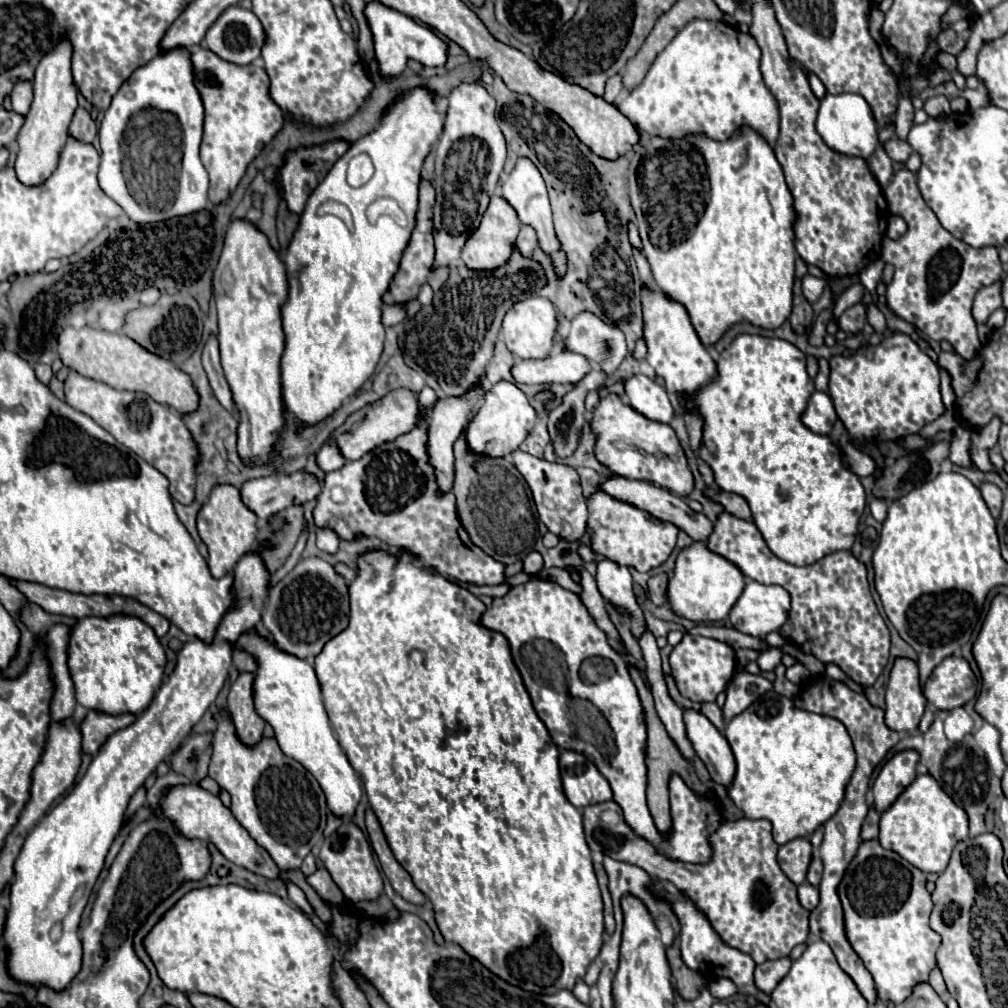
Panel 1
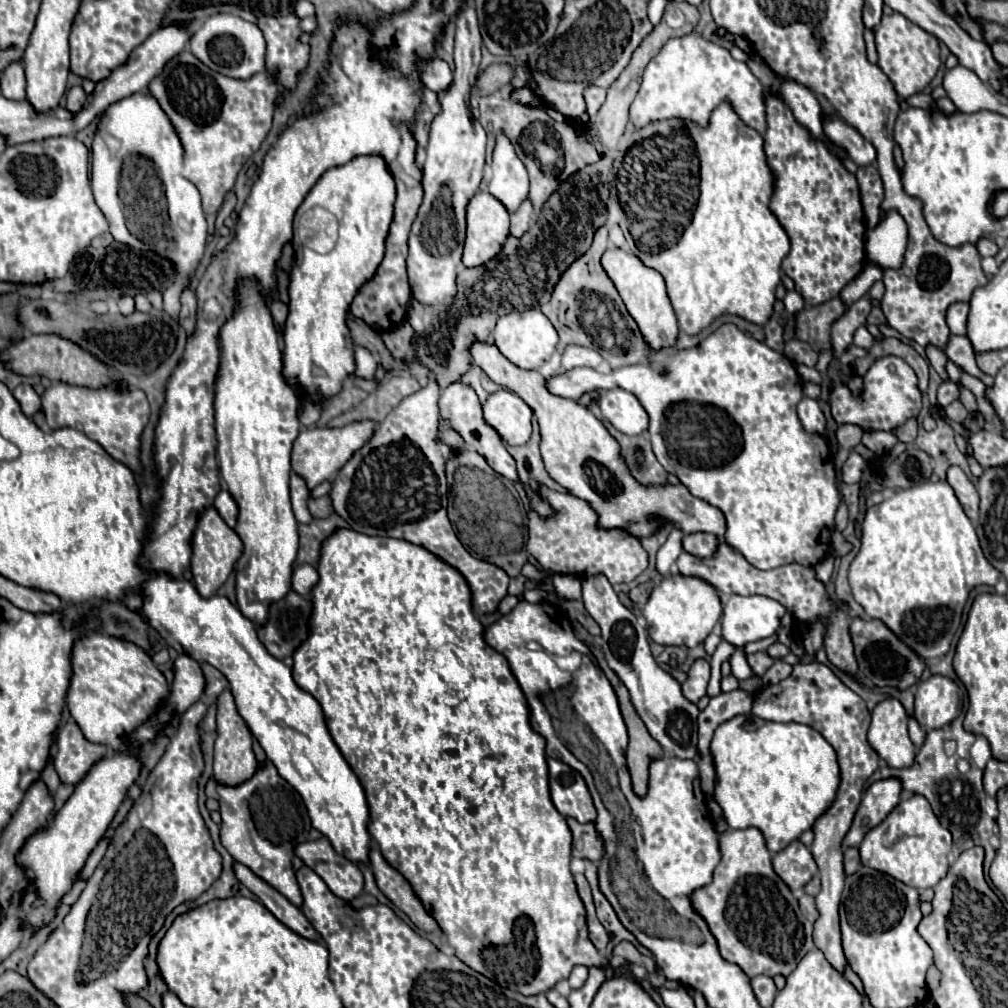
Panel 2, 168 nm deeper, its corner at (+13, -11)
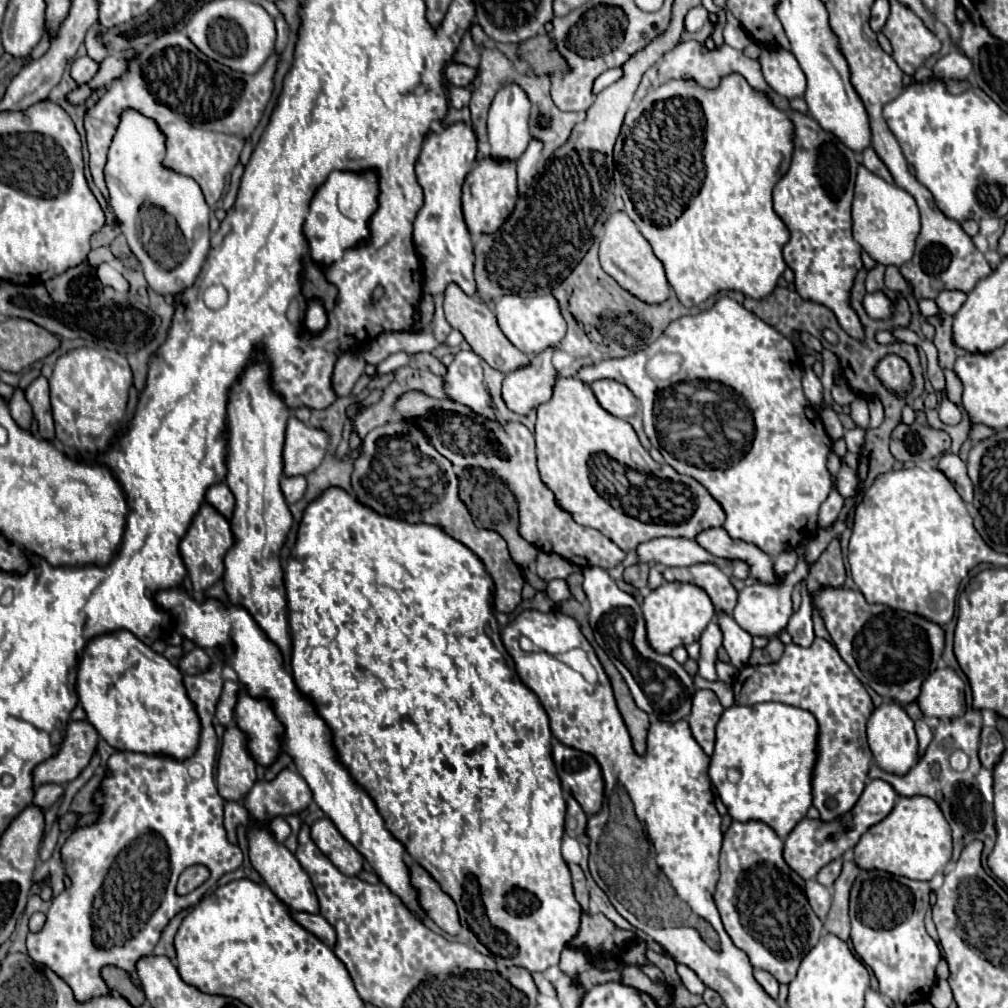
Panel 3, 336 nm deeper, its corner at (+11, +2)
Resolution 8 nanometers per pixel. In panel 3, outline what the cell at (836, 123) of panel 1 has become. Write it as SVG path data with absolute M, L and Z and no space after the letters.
M761 47L761 67L765 81L783 97L805 97L805 73L791 51Z

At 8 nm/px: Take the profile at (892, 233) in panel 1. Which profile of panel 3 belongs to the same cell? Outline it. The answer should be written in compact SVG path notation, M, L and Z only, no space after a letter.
M867 147L865 151L863 151L863 155L861 155L861 161L863 161L863 165L871 171L871 173L875 173L875 175L879 175L881 179L885 179L887 183L893 183L893 177L891 177L891 173L887 171L887 167L883 165L883 161L877 157L877 153L871 149L871 147Z

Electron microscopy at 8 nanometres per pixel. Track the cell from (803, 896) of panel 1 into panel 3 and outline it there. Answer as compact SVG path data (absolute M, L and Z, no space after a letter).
M809 879L807 885L805 885L805 893L807 893L807 899L813 907L813 911L817 913L817 917L821 921L825 921L827 913L829 913L829 907L831 907L831 893L827 887L823 887L821 883L817 883L815 879Z

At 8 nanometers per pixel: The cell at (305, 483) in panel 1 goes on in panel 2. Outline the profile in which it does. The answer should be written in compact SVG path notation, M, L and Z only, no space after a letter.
M221 490L213 502L215 510L219 512L219 516L223 518L223 522L229 526L229 528L235 528L235 522L237 522L237 504L235 500L229 496L227 490Z

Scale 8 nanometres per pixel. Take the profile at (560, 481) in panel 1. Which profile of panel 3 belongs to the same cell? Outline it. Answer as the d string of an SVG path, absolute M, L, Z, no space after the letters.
M459 351L455 355L443 375L443 389L451 401L473 409L473 413L489 421L497 421L497 409L483 385L481 359L473 351Z

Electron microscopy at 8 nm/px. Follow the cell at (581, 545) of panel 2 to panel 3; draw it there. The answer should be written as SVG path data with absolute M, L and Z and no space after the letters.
M407 393L397 401L399 417L415 417L419 427L431 437L435 449L459 467L481 467L487 473L503 477L519 503L521 535L545 553L555 553L577 567L601 565L613 569L625 559L625 551L607 539L601 531L577 525L573 515L555 503L553 491L541 481L537 469L535 439L521 423L493 423L475 415L469 407L449 399L433 399L421 393Z

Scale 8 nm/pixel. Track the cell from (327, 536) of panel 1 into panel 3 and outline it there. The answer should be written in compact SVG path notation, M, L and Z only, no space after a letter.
M283 477L281 491L283 491L287 503L297 503L307 491L307 481L305 481L305 477Z

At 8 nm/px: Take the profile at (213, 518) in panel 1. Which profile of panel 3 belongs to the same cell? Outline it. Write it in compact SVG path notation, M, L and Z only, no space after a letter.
M203 503L197 517L193 519L187 535L183 537L183 541L179 545L183 563L185 563L187 571L189 571L191 583L193 583L193 591L205 591L217 579L223 577L223 571L225 571L223 557L233 547L233 541L235 541L235 537L231 533L231 527L229 527L227 519L221 513L217 513L217 509L213 509L213 505Z

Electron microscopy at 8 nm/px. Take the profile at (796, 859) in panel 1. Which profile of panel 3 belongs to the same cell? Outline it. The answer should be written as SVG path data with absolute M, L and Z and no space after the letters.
M871 779L865 785L863 795L859 797L857 805L853 807L853 815L843 815L841 819L835 821L813 821L813 819L803 819L801 823L795 825L795 829L787 835L785 839L785 847L783 847L783 859L785 863L803 879L813 879L817 875L817 871L827 865L829 861L841 857L845 851L853 849L855 843L859 841L859 837L875 823L879 823L881 819L885 819L889 815L889 811L893 809L897 799L897 793L893 793L893 787L887 781L881 779Z

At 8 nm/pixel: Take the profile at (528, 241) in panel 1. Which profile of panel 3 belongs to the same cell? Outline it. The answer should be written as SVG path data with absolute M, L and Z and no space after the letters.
M531 139L527 151L517 161L517 191L519 191L519 197L525 197L525 189L529 189L529 185L533 183L533 177L539 173L541 147L543 145L537 139Z

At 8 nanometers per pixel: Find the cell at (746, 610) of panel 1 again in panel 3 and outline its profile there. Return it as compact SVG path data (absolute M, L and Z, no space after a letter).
M799 547L797 553L801 557L797 569L793 573L789 573L783 581L779 581L777 585L761 585L761 583L753 583L753 585L747 585L739 591L739 599L737 599L737 605L733 609L733 619L751 635L773 635L773 633L779 633L781 629L787 627L787 621L789 617L793 615L793 605L791 605L791 593L793 593L793 587L803 579L803 575L807 575L807 563L803 561L803 549L805 547Z

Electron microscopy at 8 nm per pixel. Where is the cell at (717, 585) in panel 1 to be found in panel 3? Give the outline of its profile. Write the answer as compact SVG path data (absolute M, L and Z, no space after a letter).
M663 581L657 589L653 589L643 601L643 615L647 623L647 639L651 647L659 653L671 653L671 649L679 645L689 645L697 641L713 619L713 603L705 597L703 589L697 585L679 583L679 581Z

